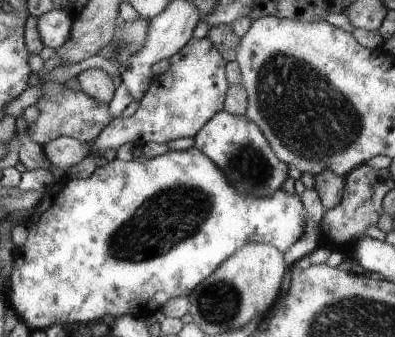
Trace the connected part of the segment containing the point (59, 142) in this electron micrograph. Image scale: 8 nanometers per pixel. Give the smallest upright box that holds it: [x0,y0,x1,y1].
[43,36,231,173]

